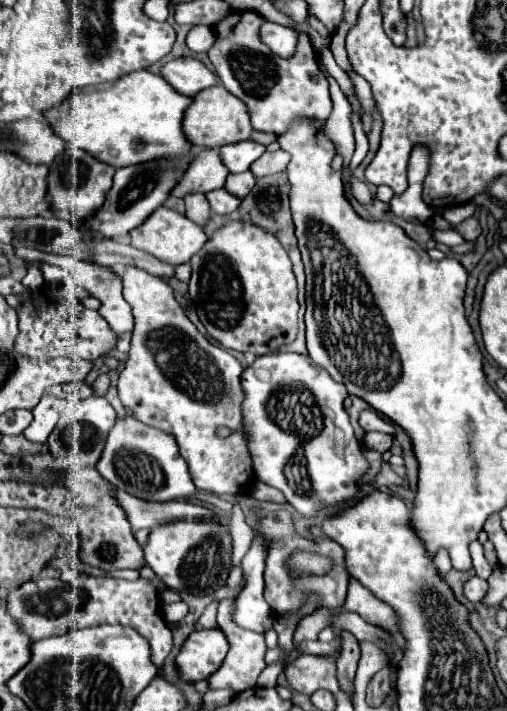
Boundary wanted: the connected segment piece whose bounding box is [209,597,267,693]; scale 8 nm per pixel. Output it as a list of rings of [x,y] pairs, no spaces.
[[[229,597],[229,599],[223,599],[219,603],[219,613],[217,613],[217,623],[219,627],[223,629],[223,633],[227,635],[229,639],[229,653],[225,657],[225,663],[209,677],[211,679],[211,687],[229,687],[233,689],[235,693],[241,693],[249,687],[253,687],[257,683],[257,677],[259,673],[267,667],[265,663],[265,651],[267,651],[267,645],[265,645],[265,635],[263,633],[255,633],[255,631],[249,631],[249,629],[243,629],[239,627],[235,621],[233,621],[233,615],[235,615],[235,597]]]

